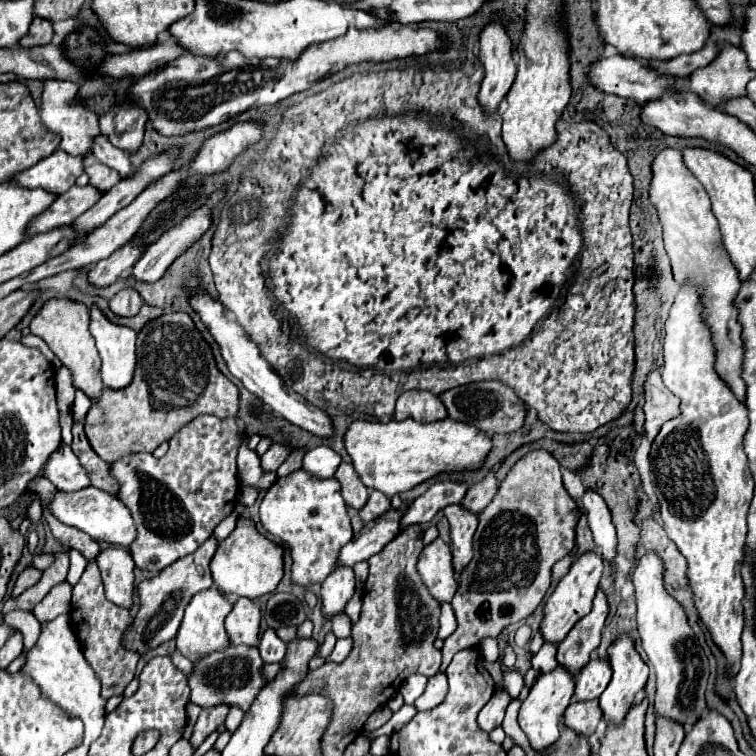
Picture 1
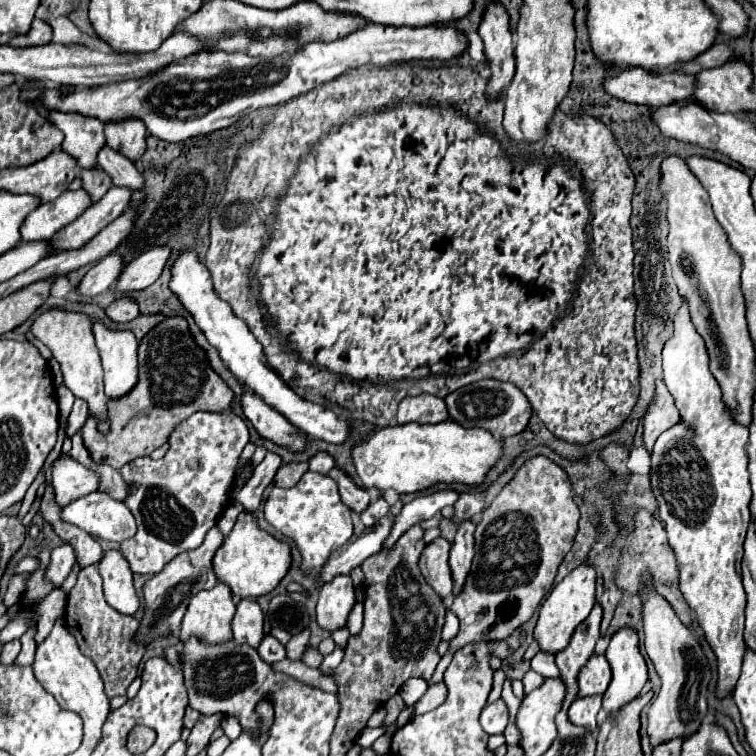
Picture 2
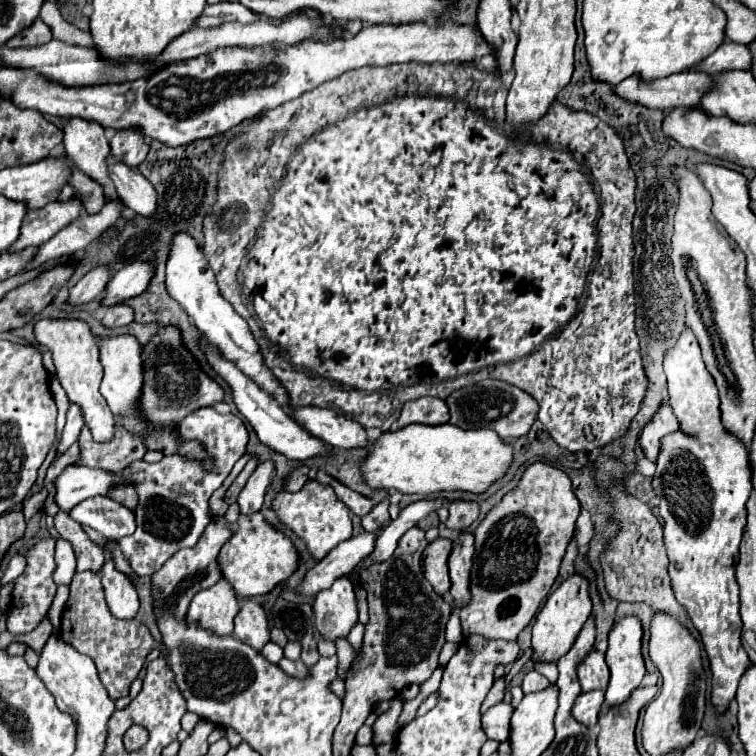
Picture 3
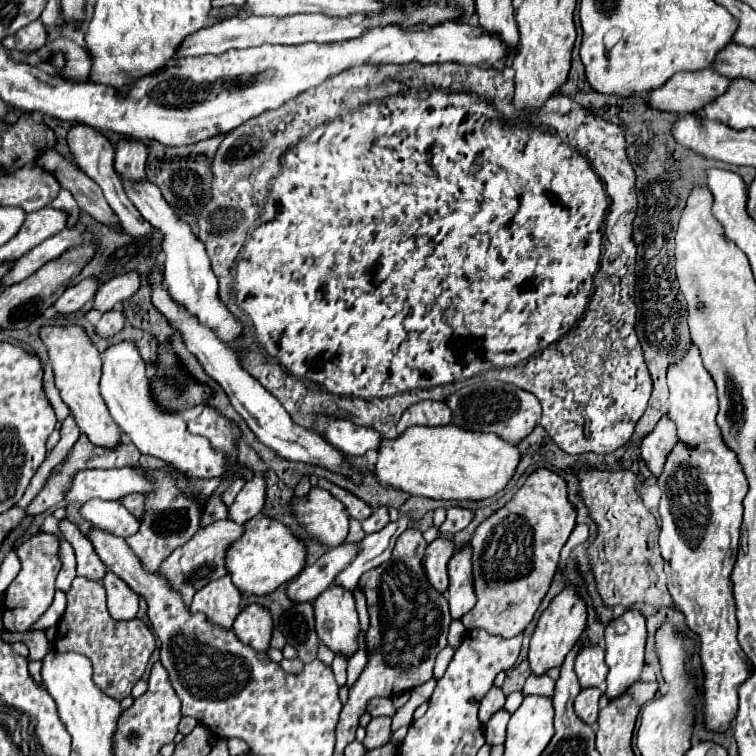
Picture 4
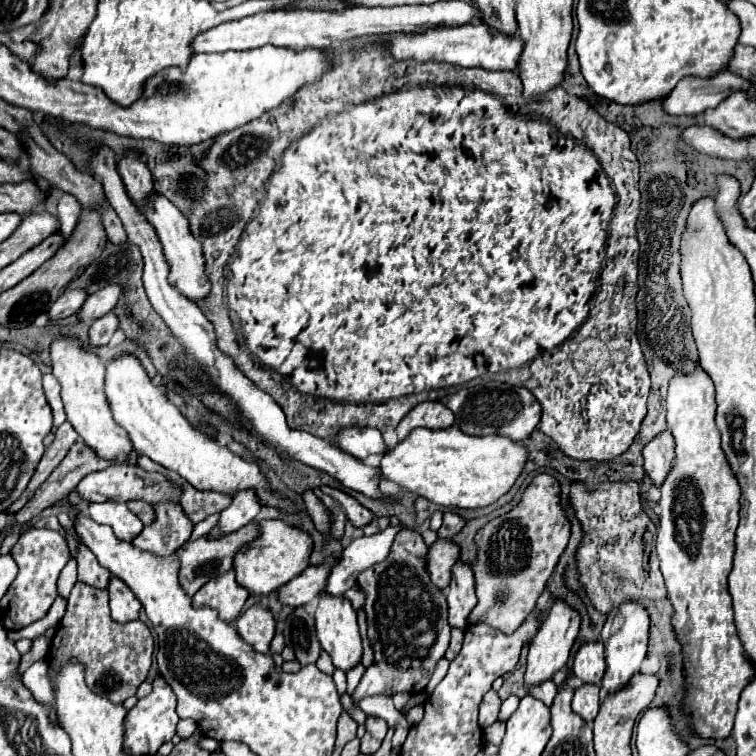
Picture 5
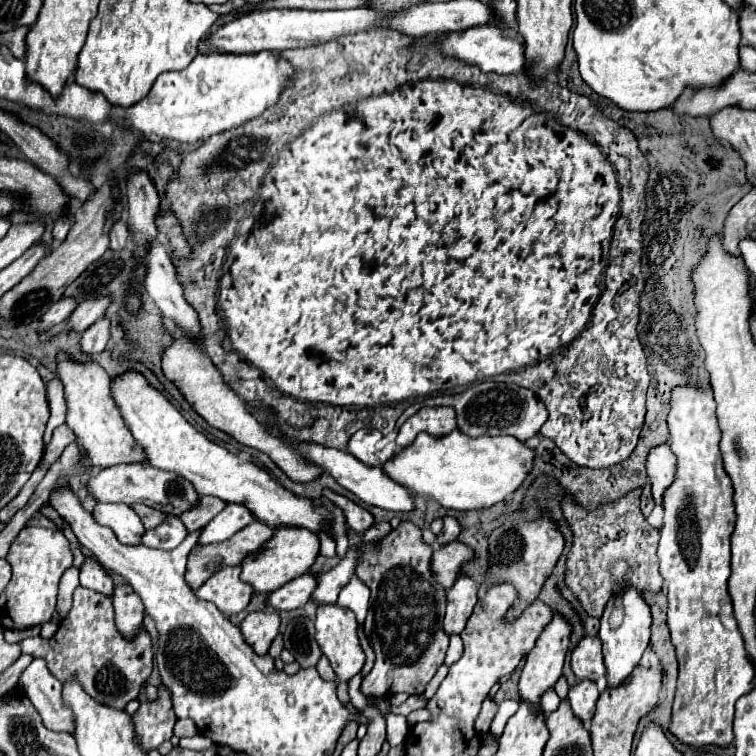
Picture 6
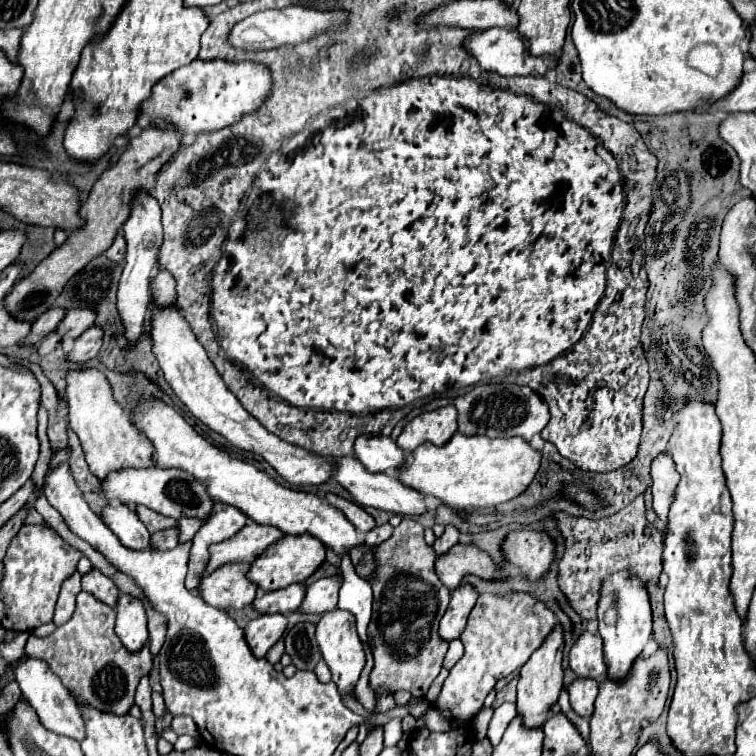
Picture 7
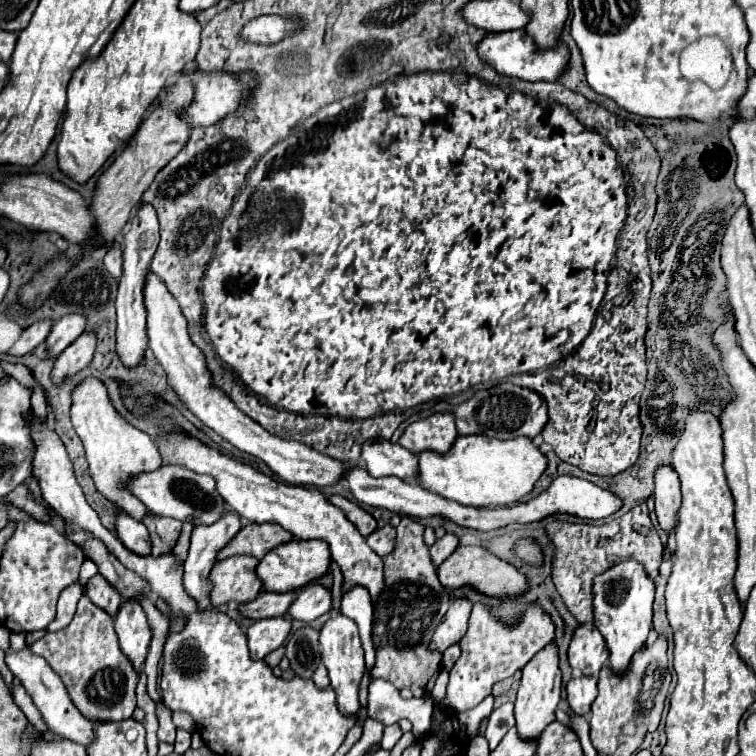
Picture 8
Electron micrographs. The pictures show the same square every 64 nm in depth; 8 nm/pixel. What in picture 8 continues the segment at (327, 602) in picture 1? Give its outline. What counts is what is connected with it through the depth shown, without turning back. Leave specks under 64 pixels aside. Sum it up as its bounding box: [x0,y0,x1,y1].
[320,614,364,718]

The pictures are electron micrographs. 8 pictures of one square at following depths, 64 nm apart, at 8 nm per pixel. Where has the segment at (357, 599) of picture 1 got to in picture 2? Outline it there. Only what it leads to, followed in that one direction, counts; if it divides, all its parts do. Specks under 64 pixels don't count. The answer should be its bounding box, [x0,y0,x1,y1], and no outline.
[348,604,362,636]

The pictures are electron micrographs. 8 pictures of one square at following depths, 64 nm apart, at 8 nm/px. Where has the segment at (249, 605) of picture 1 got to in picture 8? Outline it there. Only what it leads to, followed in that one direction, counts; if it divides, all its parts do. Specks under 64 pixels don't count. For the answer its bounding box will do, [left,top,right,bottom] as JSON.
[248,618,290,660]

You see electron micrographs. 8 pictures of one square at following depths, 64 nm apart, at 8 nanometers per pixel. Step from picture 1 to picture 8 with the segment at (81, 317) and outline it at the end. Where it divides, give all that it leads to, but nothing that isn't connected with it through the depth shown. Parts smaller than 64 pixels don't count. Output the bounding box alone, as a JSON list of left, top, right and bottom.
[72,378,164,520]

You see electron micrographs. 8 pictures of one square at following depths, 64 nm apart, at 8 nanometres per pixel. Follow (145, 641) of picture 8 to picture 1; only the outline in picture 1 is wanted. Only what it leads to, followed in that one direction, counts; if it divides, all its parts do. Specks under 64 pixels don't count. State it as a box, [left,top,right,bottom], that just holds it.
[96,548,134,608]

